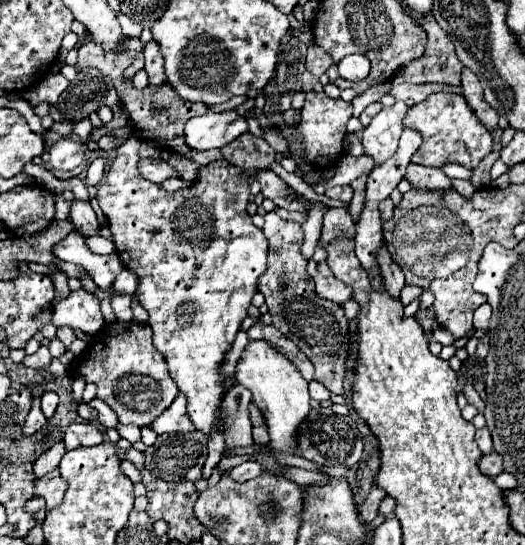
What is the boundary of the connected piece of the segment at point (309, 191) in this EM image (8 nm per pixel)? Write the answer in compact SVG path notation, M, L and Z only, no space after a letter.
M273 162L273 164L269 166L269 169L273 170L281 179L283 179L289 186L291 186L291 188L293 188L297 194L308 201L322 202L329 208L348 208L348 205L343 202L333 200L327 197L325 194L317 194L313 187L307 184L301 176L296 173L287 172L279 162Z

